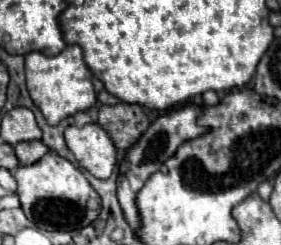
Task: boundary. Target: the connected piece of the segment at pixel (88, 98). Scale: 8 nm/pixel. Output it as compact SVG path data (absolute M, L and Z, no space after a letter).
M66 46L56 56L46 56L42 52L26 54L26 84L28 84L30 98L42 110L42 114L50 126L56 126L62 118L88 110L96 104L92 72L88 70L86 62L82 58L80 46Z

